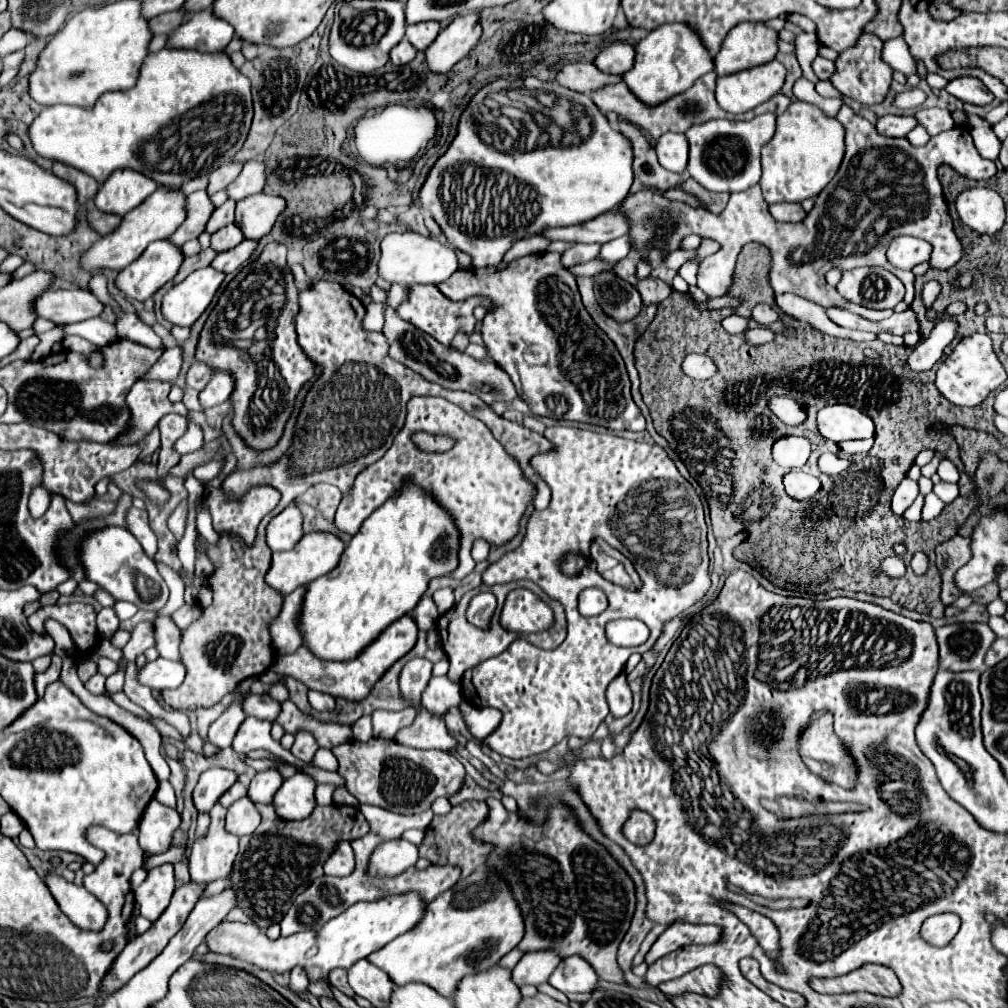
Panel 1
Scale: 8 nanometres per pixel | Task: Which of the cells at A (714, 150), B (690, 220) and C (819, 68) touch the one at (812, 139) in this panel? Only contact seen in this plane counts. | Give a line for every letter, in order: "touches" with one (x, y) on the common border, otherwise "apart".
A: touches (762, 148)
B: touches (842, 158)
C: apart

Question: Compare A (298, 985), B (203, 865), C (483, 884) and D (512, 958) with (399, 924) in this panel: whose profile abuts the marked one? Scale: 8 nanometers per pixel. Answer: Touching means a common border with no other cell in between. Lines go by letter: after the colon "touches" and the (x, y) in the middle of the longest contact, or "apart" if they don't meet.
A: touches (304, 971)
B: apart
C: touches (399, 935)
D: apart

